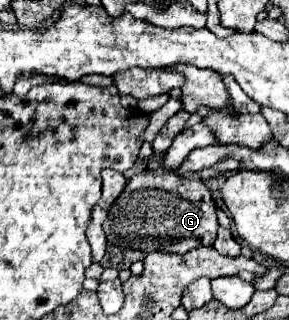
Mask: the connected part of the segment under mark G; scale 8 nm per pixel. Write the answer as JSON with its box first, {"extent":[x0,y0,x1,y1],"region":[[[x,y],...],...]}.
{"extent":[103,170,217,254],"region":[[[165,170],[133,174],[103,222],[107,244],[141,250],[145,254],[185,254],[197,246],[213,246],[217,228],[217,204],[207,186],[201,180],[179,178]]]}

